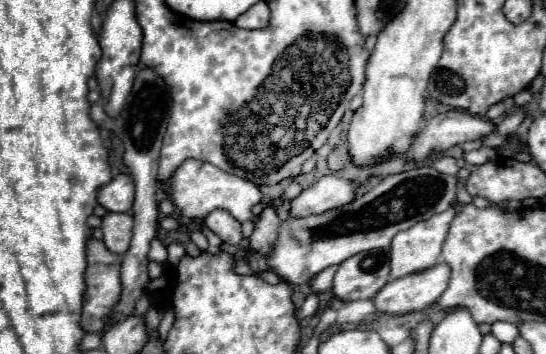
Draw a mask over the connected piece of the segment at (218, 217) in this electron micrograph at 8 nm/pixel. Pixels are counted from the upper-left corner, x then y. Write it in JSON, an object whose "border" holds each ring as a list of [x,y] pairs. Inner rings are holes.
{"border":[[[221,208],[209,212],[209,216],[205,218],[205,224],[227,244],[239,244],[243,240],[241,224],[237,220],[233,220],[233,216]]]}

